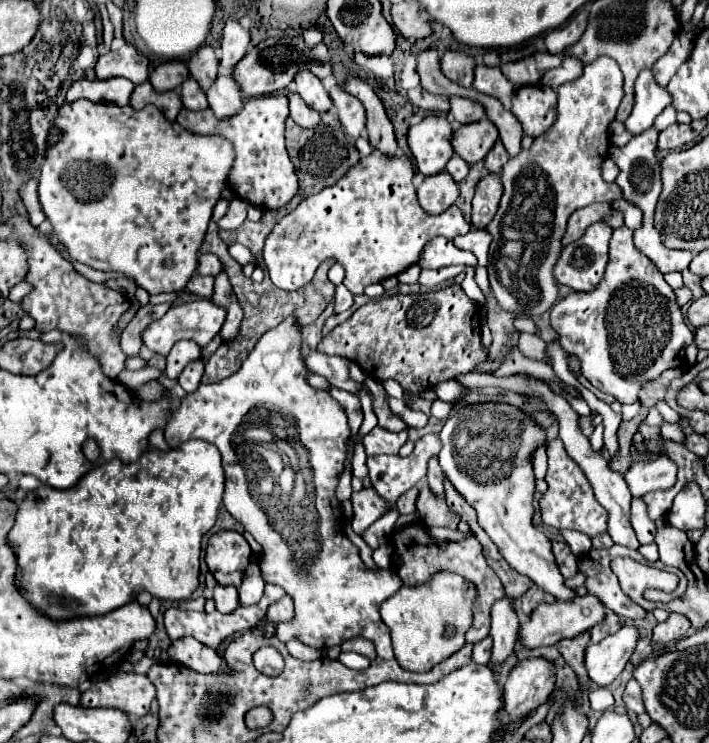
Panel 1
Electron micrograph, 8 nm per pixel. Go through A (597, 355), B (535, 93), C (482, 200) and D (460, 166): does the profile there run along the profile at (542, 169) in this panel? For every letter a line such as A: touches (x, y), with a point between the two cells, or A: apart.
A: touches (553, 305)
B: touches (555, 116)
C: touches (499, 201)
D: apart

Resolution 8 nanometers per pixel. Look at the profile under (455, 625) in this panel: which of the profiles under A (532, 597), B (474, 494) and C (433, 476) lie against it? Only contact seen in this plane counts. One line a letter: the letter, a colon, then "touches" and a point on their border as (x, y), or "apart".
A: apart
B: apart
C: apart

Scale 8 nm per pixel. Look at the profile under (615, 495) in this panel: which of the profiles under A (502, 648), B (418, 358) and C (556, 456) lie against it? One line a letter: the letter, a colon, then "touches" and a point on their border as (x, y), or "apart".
A: apart
B: touches (463, 373)
C: touches (588, 481)

